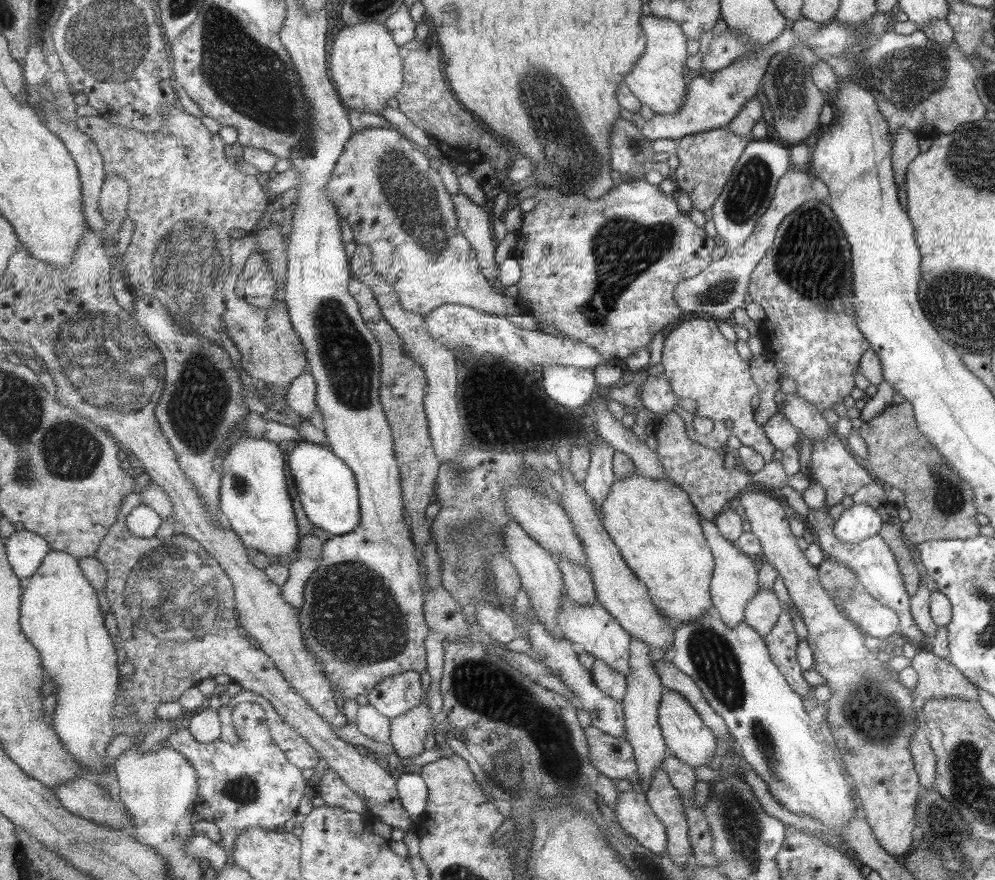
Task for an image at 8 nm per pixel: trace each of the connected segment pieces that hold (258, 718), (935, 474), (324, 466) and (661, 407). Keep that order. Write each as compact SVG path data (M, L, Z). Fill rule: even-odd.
M243 702L235 707L232 718L235 729L239 735L239 742L231 744L219 740L211 744L197 742L195 736L188 729L173 732L165 742L161 742L159 747L170 746L177 752L184 754L188 761L197 769L199 790L196 800L196 814L209 822L214 822L220 829L220 845L228 852L230 857L234 856L233 843L236 838L247 829L261 827L268 831L279 830L285 826L291 818L298 814L301 800L304 800L305 791L308 787L308 780L303 778L303 772L297 765L293 764L288 756L274 740L269 728L266 710L259 704L253 702Z
M903 401L901 404L889 404L876 417L865 421L859 430L859 436L867 445L866 467L873 472L875 480L887 483L898 488L904 494L904 506L909 511L909 519L902 522L901 532L911 547L921 541L928 540L953 540L973 538L979 532L979 524L975 520L974 492L972 488L949 466L943 462L942 456L929 442L926 436L917 428L911 403Z
M302 440L287 455L287 461L309 522L333 535L349 534L360 525L362 508L356 474L331 448Z
M648 377L642 382L641 402L649 412L655 416L660 416L672 411L672 406L676 404L677 397L671 392L668 380L663 377Z

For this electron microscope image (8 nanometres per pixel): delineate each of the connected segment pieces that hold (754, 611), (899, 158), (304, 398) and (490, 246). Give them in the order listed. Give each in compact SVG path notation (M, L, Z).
M762 587L746 605L744 623L764 638L775 626L779 614L781 614L781 608L779 608L779 602L777 602L775 594L771 589L767 590Z
M905 128L896 130L892 145L892 171L895 185L904 184L908 164L920 153L918 137Z
M308 364L303 374L291 381L285 398L287 405L299 412L303 418L317 423L319 416L317 393L318 384L311 365Z
M459 191L453 196L453 201L459 217L460 230L477 252L481 274L497 285L496 276L500 263L495 262L498 242L494 237L493 226L491 227L491 214L463 192Z

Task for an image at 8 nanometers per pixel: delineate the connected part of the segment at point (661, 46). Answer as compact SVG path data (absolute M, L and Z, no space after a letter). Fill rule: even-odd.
M642 16L641 28L644 28L647 43L641 60L627 76L625 84L637 96L643 106L652 110L654 114L676 114L684 106L685 78L683 78L683 66L685 66L685 42L687 37L676 21L656 16Z

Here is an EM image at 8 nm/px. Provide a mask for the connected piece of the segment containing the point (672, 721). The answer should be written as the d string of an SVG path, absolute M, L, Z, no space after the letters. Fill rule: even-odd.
M663 689L657 712L659 713L659 726L664 736L667 752L694 770L701 766L705 767L715 756L717 746L715 746L715 738L711 730L695 714L695 710L689 705L689 702L685 701L681 695L677 695L677 692Z

